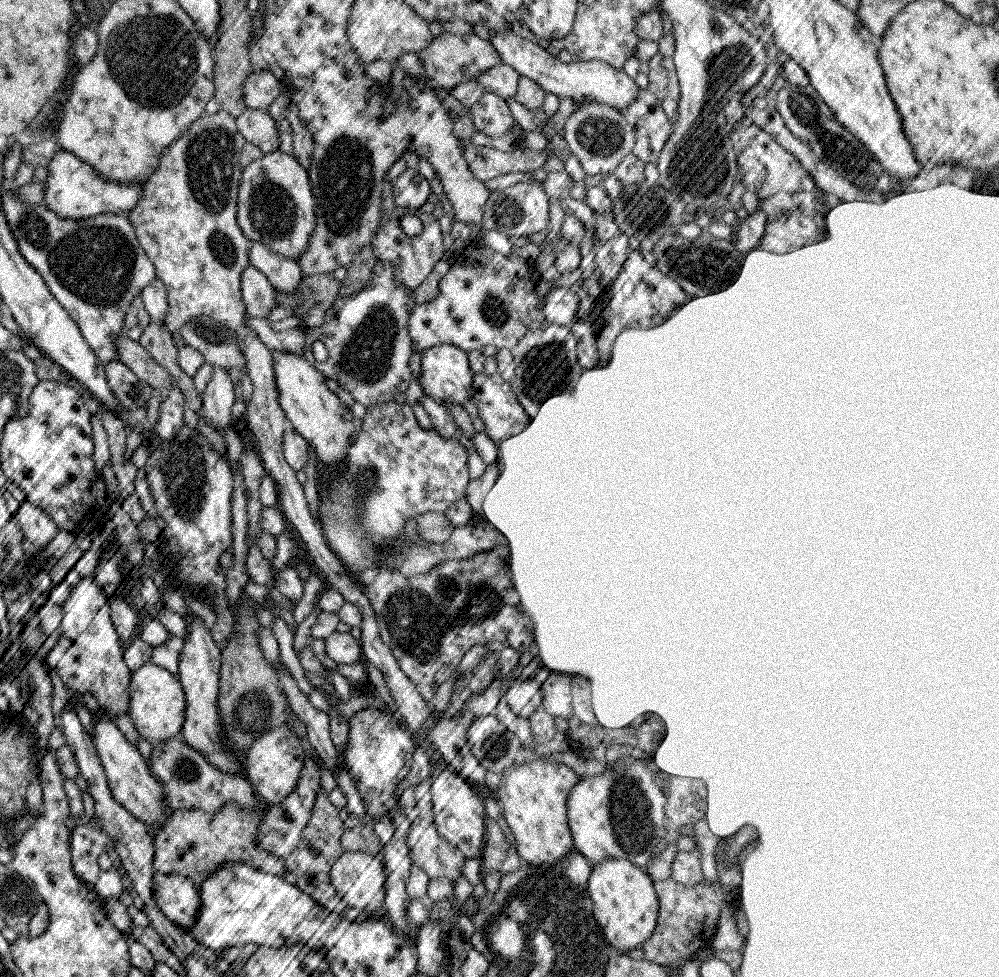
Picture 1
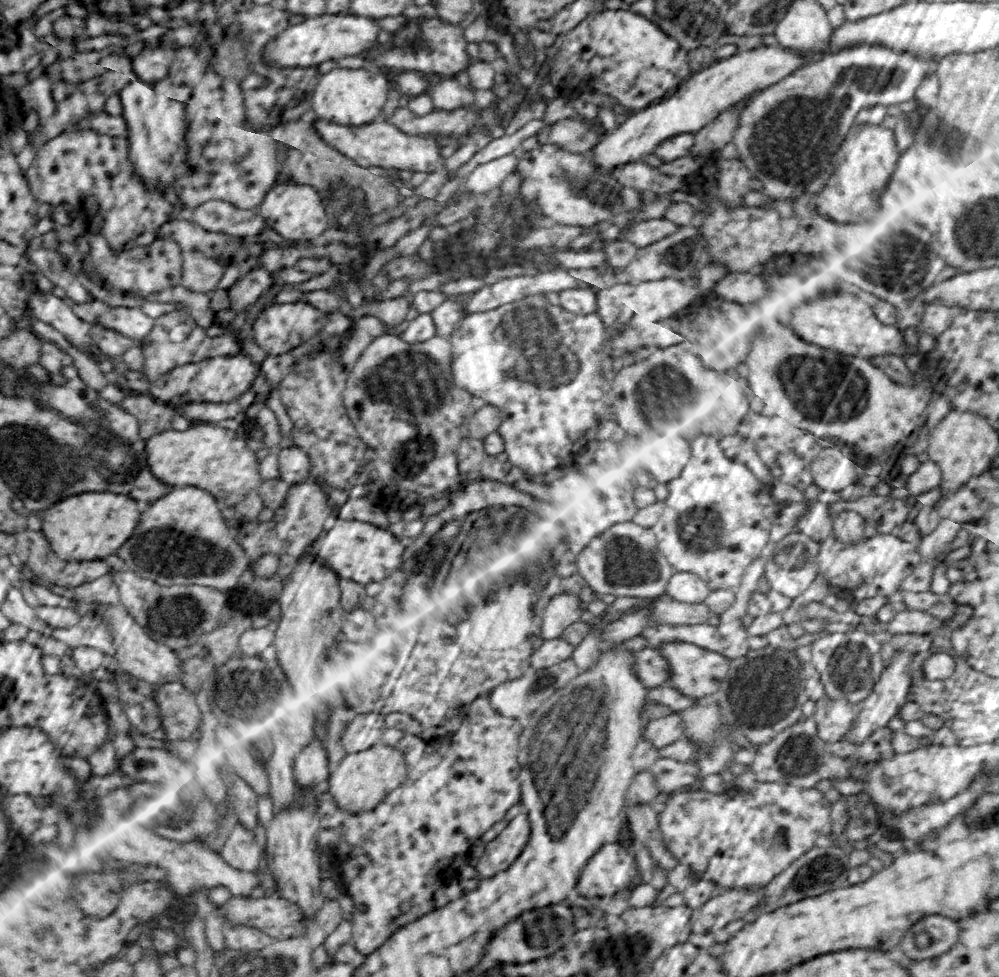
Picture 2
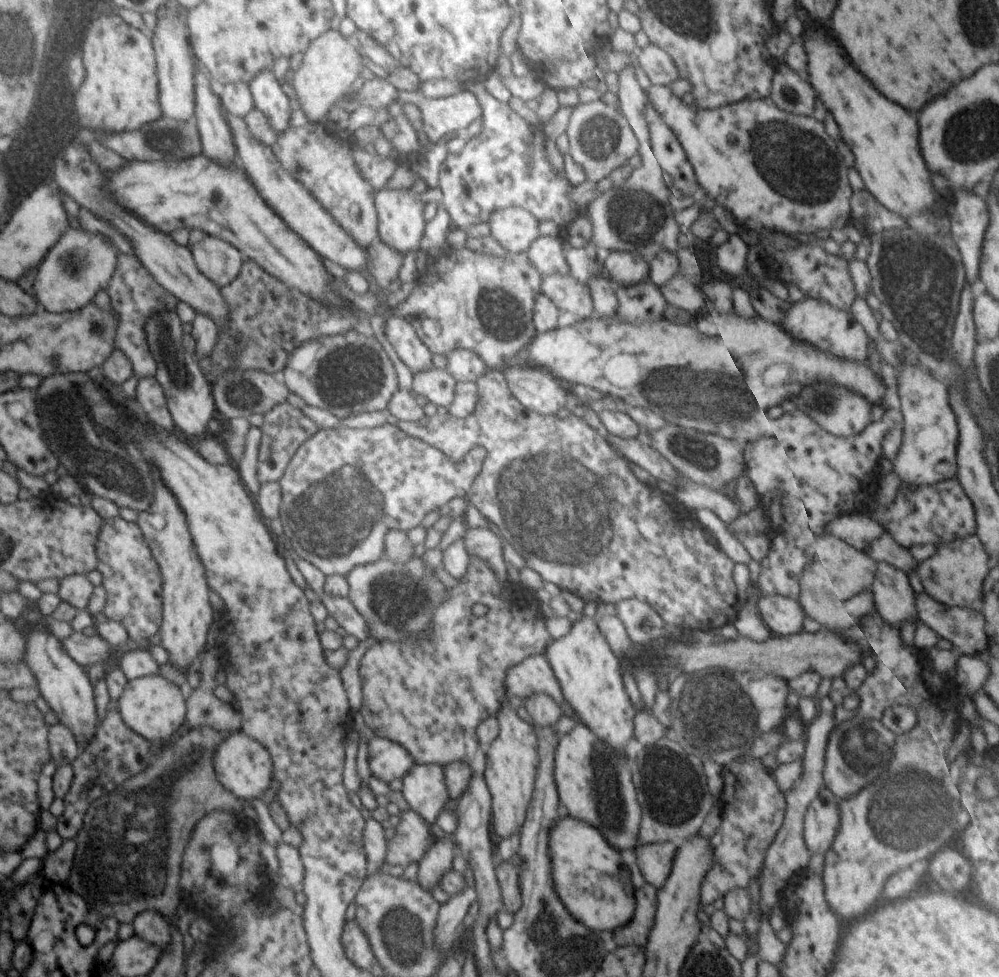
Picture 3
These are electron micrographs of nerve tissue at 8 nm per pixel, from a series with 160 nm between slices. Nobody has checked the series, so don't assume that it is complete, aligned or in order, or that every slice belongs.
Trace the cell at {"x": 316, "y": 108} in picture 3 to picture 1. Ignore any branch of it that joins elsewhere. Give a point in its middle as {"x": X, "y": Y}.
{"x": 382, "y": 26}

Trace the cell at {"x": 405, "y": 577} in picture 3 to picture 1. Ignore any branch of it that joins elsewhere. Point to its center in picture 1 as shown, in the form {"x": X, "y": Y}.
{"x": 429, "y": 622}

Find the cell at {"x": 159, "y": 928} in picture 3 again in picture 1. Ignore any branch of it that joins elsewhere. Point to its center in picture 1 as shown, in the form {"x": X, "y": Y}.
{"x": 178, "y": 898}

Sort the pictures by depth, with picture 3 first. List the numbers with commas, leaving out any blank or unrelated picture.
3, 2, 1

